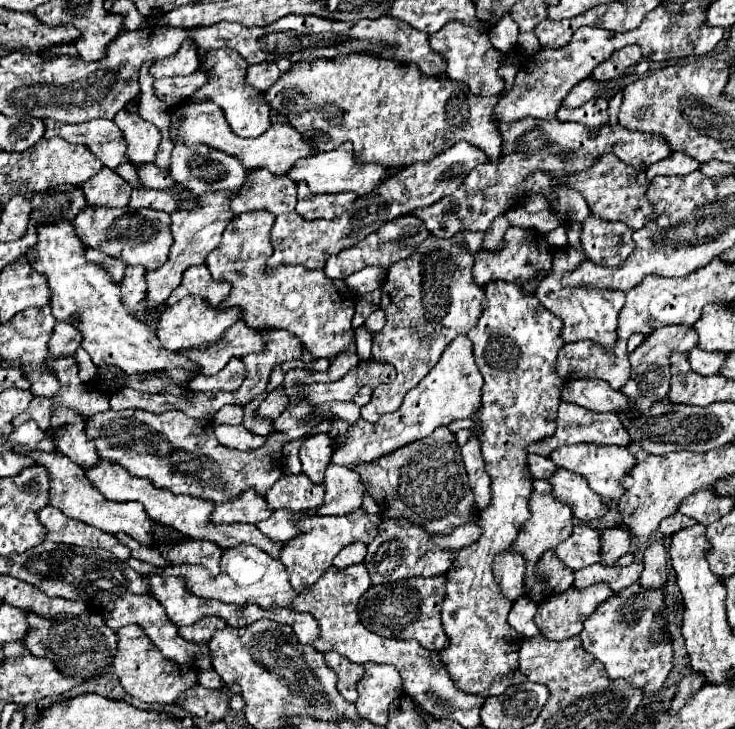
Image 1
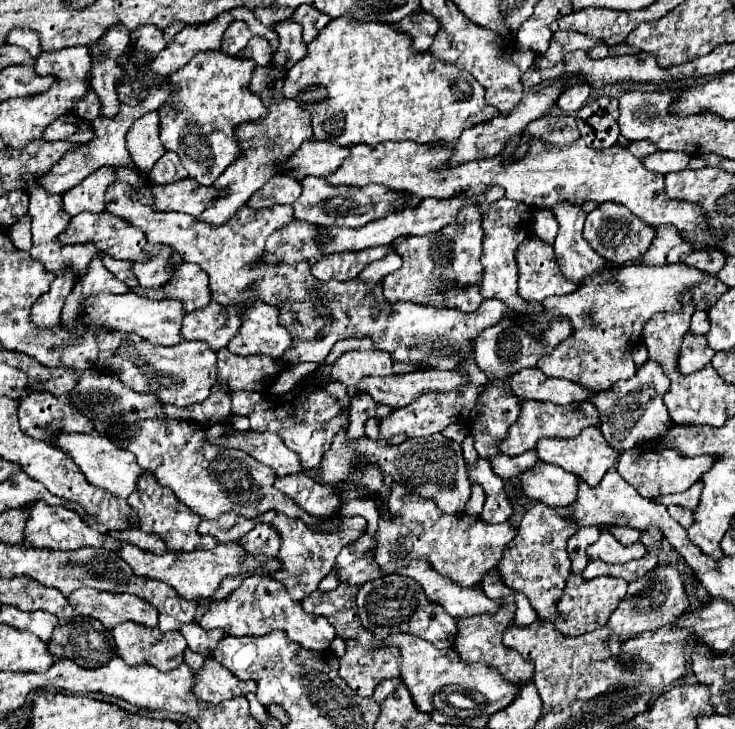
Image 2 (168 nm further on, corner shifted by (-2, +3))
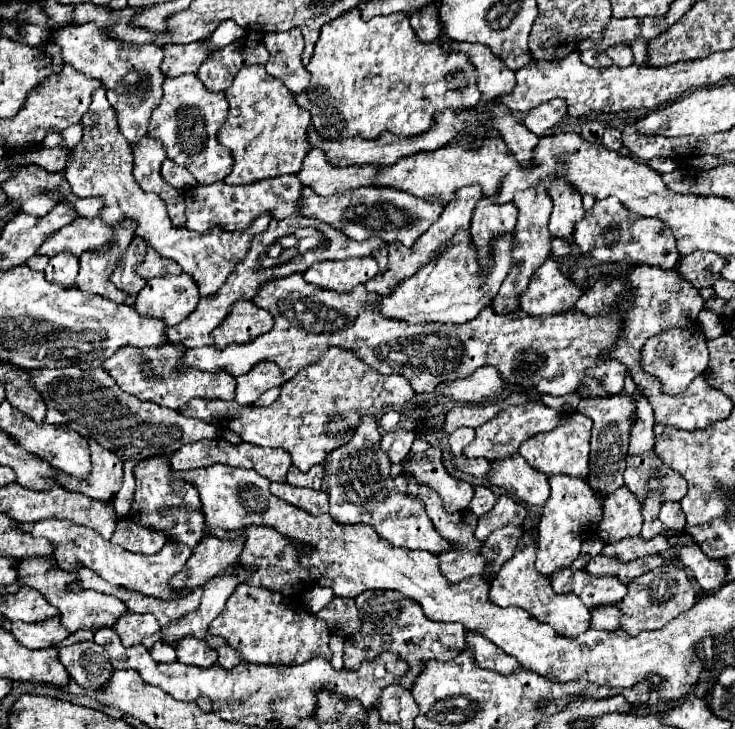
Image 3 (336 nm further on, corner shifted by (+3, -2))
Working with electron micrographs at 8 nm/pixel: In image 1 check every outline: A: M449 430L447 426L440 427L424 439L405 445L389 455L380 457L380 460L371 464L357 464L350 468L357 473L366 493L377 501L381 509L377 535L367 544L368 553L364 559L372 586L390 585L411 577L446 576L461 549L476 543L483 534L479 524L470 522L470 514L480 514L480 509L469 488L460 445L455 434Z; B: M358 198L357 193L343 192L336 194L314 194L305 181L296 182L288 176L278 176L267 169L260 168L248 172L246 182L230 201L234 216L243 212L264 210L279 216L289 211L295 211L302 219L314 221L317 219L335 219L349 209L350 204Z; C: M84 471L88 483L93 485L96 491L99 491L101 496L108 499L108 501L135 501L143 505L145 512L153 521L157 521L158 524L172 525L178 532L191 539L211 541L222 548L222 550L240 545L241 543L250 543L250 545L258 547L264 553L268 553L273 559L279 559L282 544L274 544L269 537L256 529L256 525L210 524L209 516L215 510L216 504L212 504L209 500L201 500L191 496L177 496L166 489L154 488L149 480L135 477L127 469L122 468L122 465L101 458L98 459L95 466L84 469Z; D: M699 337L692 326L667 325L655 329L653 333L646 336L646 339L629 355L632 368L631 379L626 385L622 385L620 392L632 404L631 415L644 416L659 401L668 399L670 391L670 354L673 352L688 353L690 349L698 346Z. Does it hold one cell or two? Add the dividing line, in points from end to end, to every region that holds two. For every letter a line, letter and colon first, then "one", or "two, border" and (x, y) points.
A: two, border (381, 515), (383, 513), (405, 517), (430, 533), (447, 533), (459, 524), (470, 522)
B: two, border (298, 182), (296, 196), (295, 209)
C: one
D: one

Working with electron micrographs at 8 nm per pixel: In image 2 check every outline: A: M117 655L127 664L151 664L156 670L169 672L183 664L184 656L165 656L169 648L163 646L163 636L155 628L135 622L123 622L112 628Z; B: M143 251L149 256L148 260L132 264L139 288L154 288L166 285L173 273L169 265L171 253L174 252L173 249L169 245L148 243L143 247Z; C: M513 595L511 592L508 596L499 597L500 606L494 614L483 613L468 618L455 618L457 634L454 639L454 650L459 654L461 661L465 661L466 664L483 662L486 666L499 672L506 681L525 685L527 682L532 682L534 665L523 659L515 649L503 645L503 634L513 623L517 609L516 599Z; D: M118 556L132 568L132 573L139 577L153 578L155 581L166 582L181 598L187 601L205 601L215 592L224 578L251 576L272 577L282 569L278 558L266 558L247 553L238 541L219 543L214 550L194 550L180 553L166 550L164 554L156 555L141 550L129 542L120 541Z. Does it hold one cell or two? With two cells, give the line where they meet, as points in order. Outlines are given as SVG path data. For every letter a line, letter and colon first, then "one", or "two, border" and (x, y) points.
A: one
B: one
C: one
D: one

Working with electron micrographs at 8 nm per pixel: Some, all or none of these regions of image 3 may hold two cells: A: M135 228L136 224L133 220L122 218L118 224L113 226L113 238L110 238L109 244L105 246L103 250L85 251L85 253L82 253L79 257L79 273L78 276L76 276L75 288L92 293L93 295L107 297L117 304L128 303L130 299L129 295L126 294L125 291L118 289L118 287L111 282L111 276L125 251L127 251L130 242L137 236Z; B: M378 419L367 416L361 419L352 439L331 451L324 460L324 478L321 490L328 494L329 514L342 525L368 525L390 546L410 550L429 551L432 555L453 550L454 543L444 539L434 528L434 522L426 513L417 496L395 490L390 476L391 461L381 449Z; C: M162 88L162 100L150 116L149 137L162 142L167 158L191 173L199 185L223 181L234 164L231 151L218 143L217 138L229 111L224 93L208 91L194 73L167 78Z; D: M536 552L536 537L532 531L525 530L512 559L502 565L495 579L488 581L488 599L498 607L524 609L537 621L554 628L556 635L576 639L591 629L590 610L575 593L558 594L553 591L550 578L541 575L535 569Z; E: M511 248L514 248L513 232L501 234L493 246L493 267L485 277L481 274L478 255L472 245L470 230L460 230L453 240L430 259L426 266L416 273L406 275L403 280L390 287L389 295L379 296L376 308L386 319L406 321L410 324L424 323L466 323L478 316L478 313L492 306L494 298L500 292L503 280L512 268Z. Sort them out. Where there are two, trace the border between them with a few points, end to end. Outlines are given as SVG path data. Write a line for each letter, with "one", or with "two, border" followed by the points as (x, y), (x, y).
A: one
B: one
C: one
D: one
E: one

